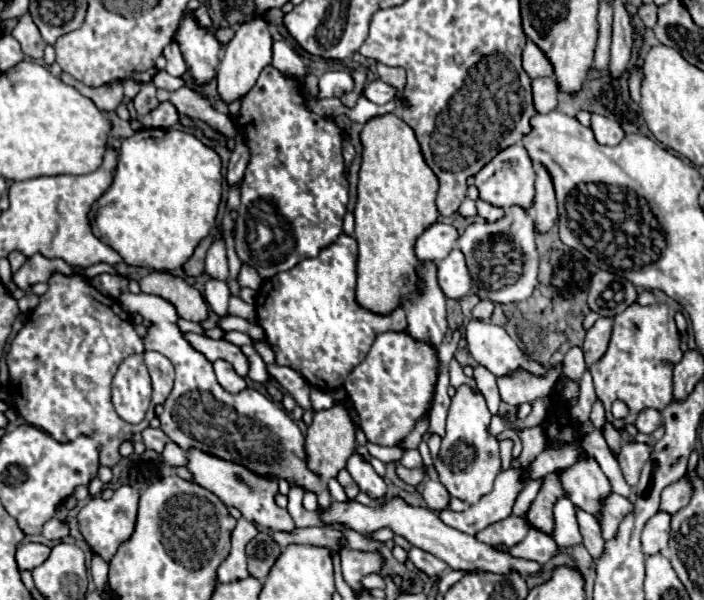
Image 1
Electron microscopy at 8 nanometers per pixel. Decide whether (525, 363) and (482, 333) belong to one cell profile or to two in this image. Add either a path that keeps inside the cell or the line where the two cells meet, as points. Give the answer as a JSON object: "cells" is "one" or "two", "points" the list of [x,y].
{"cells":"one","points":[[501,352]]}

